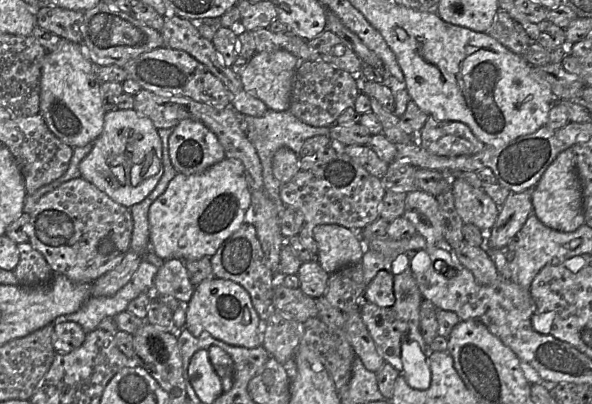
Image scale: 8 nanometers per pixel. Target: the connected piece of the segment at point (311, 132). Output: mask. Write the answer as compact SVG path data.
M268 109L267 112L260 117L243 117L243 130L245 131L249 140L253 143L260 159L262 167L263 189L267 195L279 206L281 218L281 212L286 206L281 201L280 184L274 178L273 174L273 157L275 152L282 147L287 147L299 154L302 145L308 138L318 135L329 135L330 127L316 127L306 124L294 116L290 110L278 112Z

